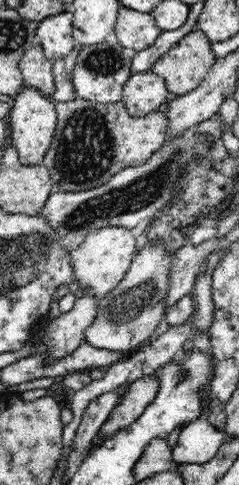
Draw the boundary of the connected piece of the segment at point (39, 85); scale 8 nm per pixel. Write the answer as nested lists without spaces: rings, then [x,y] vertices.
[[[39,43],[30,46],[19,62],[19,71],[26,87],[36,88],[48,96],[56,89],[52,69],[53,60],[44,56],[44,50]]]

